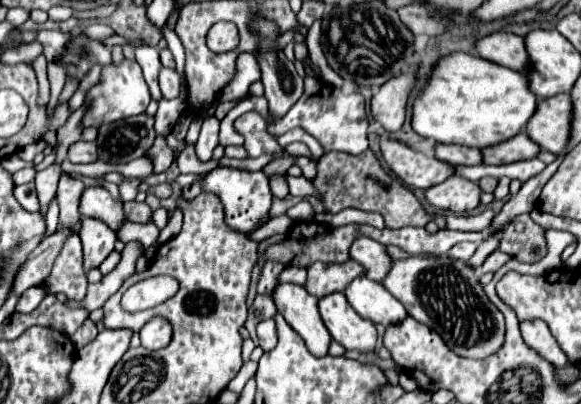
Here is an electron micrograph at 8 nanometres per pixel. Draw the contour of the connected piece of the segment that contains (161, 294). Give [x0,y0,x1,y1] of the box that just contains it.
[122,277,178,313]

